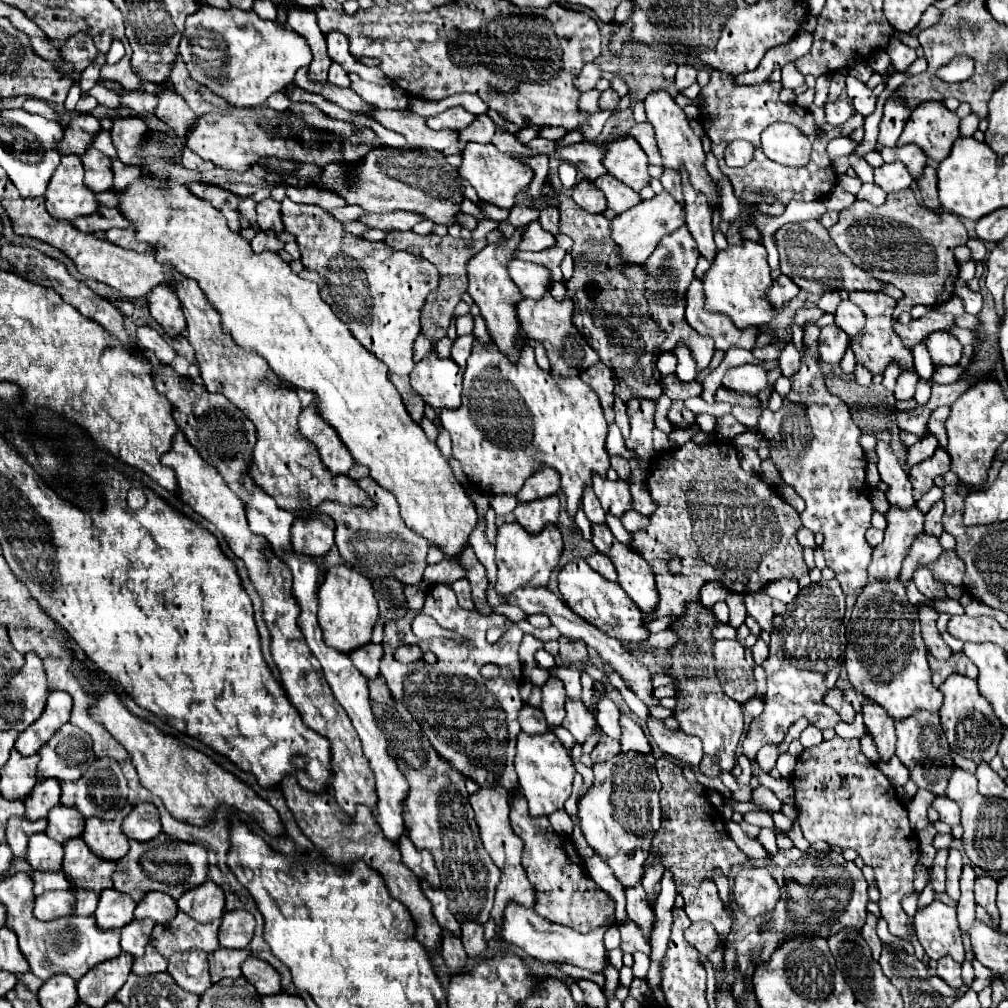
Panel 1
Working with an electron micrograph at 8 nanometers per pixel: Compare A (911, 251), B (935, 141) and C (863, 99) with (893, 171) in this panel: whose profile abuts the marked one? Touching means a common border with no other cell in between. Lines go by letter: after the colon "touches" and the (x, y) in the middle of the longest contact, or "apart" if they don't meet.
A: touches (899, 190)
B: apart
C: apart

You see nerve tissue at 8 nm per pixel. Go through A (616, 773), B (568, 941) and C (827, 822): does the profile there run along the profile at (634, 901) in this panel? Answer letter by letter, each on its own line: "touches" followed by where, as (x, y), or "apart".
A: touches (632, 886)
B: apart
C: apart

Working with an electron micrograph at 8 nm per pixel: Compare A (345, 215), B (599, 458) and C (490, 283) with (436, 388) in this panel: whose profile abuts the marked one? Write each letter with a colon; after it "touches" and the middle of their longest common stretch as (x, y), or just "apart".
A: apart
B: touches (460, 394)
C: apart

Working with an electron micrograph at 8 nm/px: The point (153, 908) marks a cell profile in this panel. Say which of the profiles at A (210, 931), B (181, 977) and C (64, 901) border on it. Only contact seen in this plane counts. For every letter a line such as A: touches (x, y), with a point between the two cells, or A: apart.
A: touches (169, 920)
B: apart
C: apart

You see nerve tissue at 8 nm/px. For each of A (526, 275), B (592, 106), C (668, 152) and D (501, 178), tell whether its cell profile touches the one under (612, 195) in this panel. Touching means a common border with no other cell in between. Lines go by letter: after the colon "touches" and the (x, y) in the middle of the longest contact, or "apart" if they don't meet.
A: apart
B: apart
C: apart
D: apart

